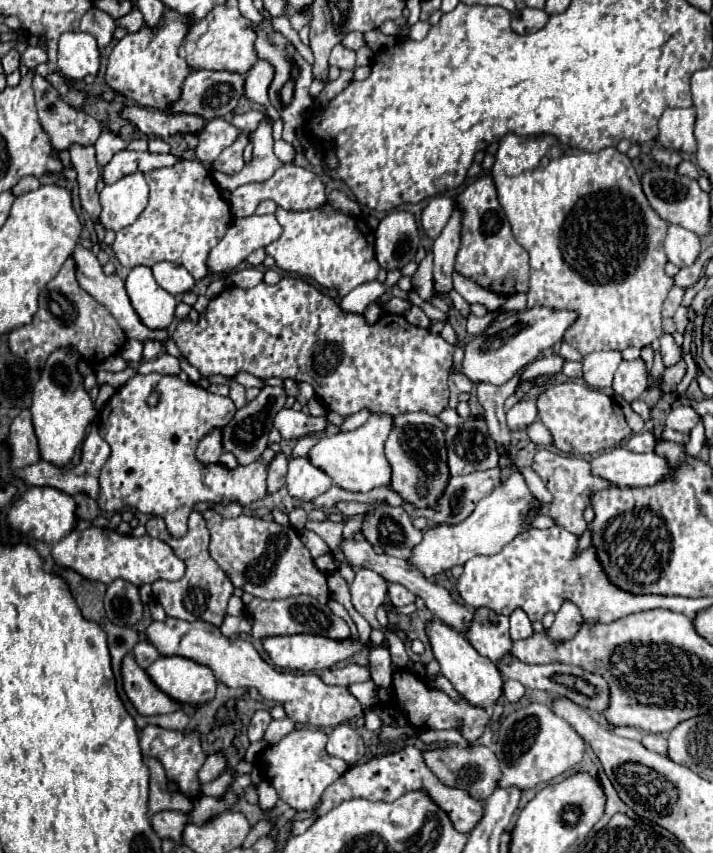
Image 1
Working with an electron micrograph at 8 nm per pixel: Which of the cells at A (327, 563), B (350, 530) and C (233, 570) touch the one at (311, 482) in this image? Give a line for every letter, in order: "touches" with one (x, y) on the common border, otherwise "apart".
A: apart
B: apart
C: apart

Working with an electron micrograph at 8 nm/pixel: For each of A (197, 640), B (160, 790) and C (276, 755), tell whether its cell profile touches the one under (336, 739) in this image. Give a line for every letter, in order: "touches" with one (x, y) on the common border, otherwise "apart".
A: touches (337, 725)
B: apart
C: touches (332, 754)

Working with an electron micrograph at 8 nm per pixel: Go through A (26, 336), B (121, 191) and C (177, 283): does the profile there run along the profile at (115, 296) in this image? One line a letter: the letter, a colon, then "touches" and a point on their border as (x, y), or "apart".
A: touches (95, 298)
B: apart
C: apart

